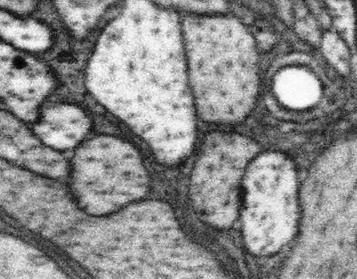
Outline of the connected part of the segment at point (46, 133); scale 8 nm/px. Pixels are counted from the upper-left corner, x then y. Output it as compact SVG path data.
M45 102L41 120L33 124L33 132L43 144L55 150L75 150L93 134L93 122L83 108L75 104Z

